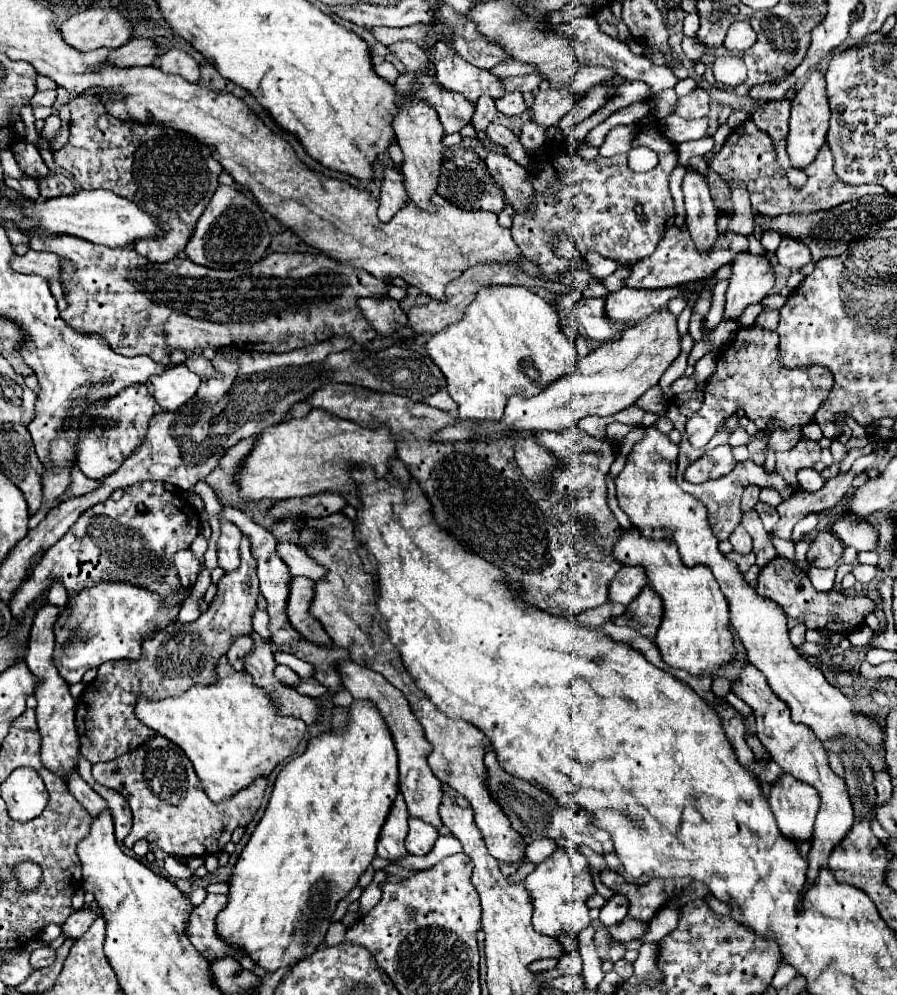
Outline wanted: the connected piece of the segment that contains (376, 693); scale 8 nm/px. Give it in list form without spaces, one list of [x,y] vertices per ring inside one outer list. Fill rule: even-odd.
[[[343,660],[339,670],[343,676],[343,686],[351,692],[351,696],[359,698],[359,700],[367,700],[377,710],[381,710],[381,716],[391,730],[391,736],[395,740],[395,748],[399,752],[399,790],[405,796],[409,814],[413,818],[419,818],[419,820],[435,826],[435,828],[441,828],[441,818],[437,812],[437,808],[441,804],[441,796],[443,796],[441,782],[437,780],[437,776],[431,772],[431,768],[427,764],[427,756],[431,754],[431,746],[425,740],[425,734],[423,734],[417,718],[413,716],[409,702],[405,700],[401,690],[391,686],[381,674],[377,674],[369,668],[361,668],[359,664],[355,664],[351,660]]]

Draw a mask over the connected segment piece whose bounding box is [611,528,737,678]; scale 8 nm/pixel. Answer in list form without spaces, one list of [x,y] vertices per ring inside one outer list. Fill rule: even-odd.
[[[635,528],[621,530],[619,540],[611,548],[611,556],[621,564],[643,566],[647,574],[647,586],[651,586],[663,600],[663,620],[655,636],[655,646],[663,662],[697,678],[717,678],[717,672],[731,662],[737,652],[729,632],[729,604],[719,590],[713,572],[703,564],[687,568],[679,558],[673,538],[645,538]]]

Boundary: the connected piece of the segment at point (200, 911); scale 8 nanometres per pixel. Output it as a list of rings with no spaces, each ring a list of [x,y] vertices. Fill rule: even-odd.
[[[207,894],[205,902],[197,908],[193,908],[189,916],[189,928],[187,936],[195,950],[203,954],[207,960],[223,958],[225,952],[229,956],[241,956],[243,952],[237,948],[227,946],[217,934],[215,934],[215,916],[221,912],[221,908],[227,906],[227,898],[221,894]]]

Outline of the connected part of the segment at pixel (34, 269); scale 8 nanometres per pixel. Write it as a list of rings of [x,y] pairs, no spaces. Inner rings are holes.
[[[29,250],[23,256],[13,256],[11,258],[11,268],[21,272],[21,274],[37,274],[43,276],[45,280],[49,278],[61,278],[61,258],[57,258],[57,254],[51,252],[37,252],[37,250]]]

